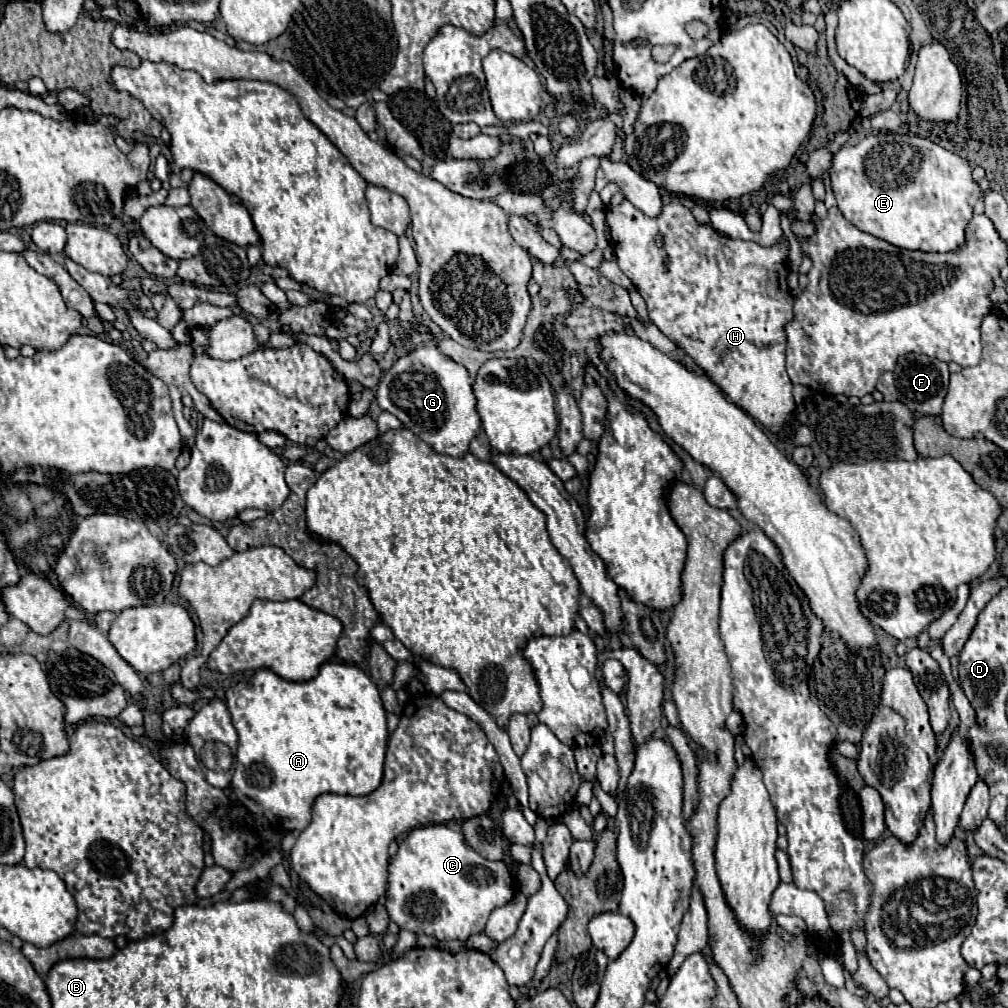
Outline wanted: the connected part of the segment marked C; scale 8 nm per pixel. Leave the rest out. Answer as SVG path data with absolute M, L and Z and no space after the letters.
M447 824L421 826L409 832L401 842L397 856L389 864L389 890L387 890L387 910L391 920L415 934L429 934L437 940L461 940L465 942L471 934L481 934L489 914L505 906L515 896L515 880L503 862L493 862L477 854L463 838L461 830Z

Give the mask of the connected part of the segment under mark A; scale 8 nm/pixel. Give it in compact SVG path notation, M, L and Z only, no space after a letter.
M325 662L319 674L307 682L289 682L273 670L261 668L249 680L233 686L225 698L231 722L239 736L239 766L235 768L231 790L241 804L251 812L267 816L273 826L305 830L311 822L313 802L317 796L327 792L365 796L379 788L389 740L387 712L377 686L361 668L343 662Z

